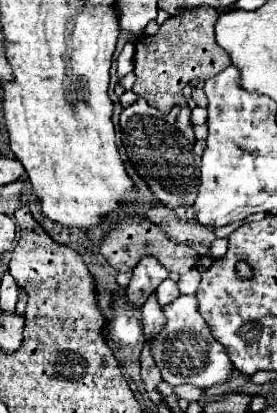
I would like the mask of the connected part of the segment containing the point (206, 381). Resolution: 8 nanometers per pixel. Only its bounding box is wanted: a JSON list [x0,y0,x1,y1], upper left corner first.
[151,297,233,387]

